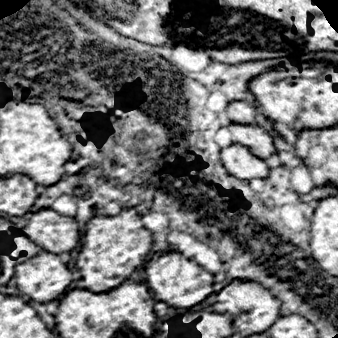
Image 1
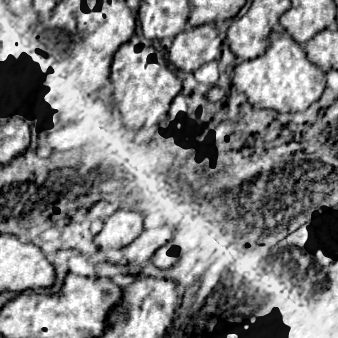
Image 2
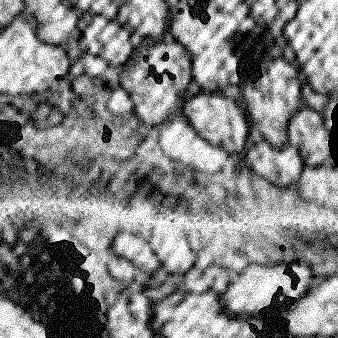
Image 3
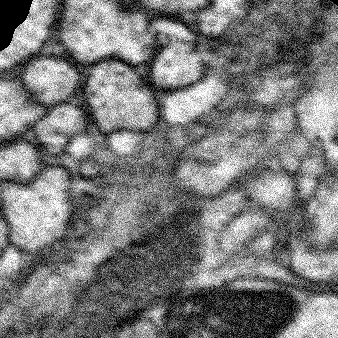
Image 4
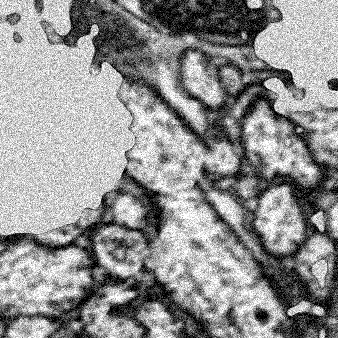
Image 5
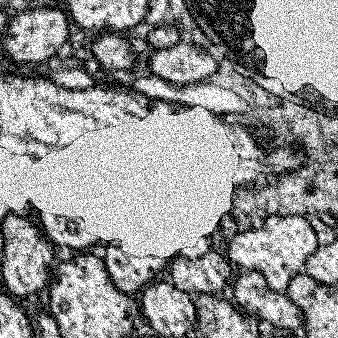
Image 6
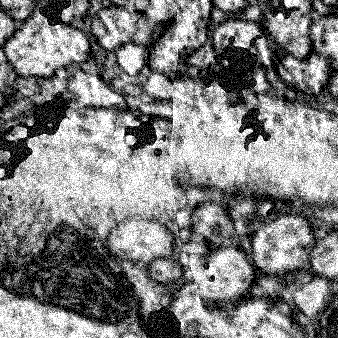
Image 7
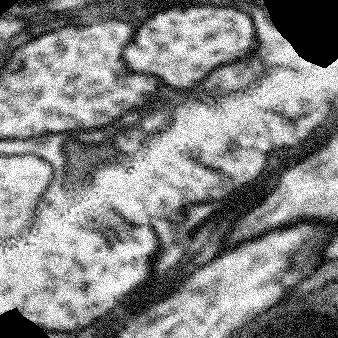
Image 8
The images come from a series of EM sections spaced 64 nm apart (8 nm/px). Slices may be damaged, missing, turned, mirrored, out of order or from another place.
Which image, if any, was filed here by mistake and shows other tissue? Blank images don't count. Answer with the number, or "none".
8

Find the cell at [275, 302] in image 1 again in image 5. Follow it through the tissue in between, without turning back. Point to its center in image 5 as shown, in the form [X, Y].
[162, 328]

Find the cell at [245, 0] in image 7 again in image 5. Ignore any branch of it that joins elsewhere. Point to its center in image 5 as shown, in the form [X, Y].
[31, 278]

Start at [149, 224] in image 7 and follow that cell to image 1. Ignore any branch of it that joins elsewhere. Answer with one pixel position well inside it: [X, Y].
[259, 141]

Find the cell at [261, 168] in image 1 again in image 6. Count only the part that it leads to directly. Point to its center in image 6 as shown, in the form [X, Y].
[114, 54]

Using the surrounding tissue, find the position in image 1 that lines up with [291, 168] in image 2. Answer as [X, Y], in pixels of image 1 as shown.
[93, 82]

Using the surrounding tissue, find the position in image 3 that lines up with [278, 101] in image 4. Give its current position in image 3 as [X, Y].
[246, 248]

